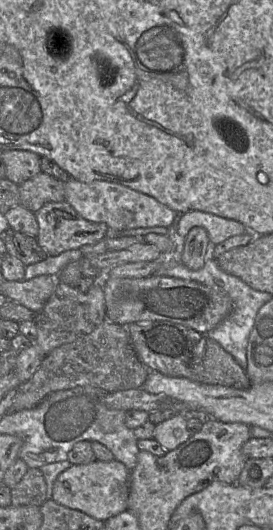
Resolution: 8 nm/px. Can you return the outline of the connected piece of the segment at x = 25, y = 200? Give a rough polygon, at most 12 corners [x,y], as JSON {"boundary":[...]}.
{"boundary":[[42,171],[19,184],[20,205],[33,213],[65,201],[64,182]]}

